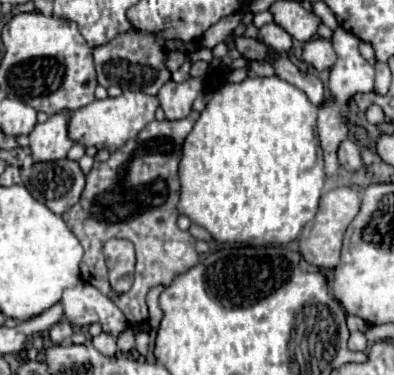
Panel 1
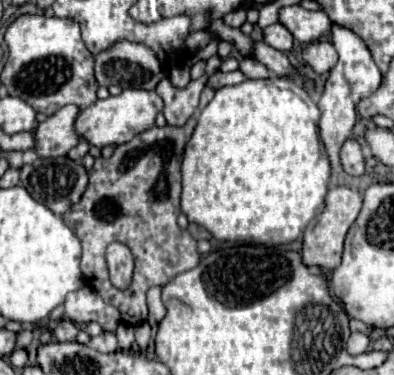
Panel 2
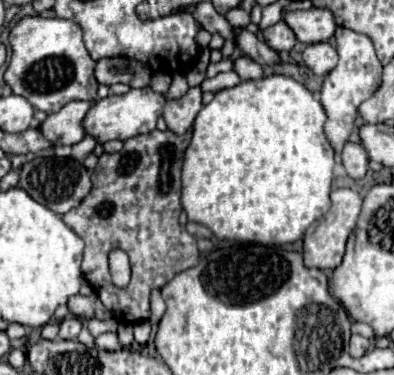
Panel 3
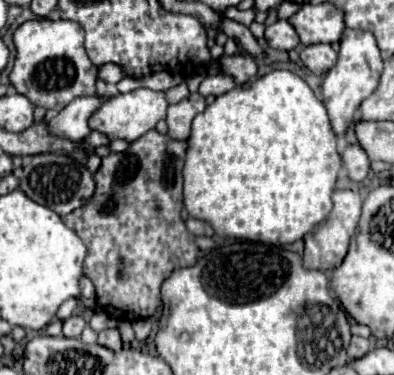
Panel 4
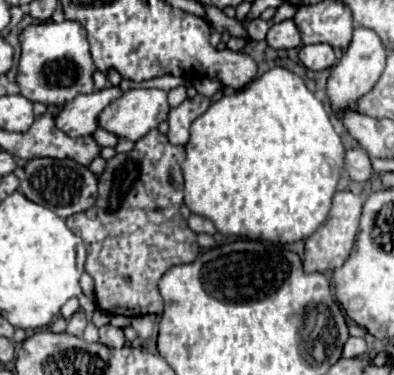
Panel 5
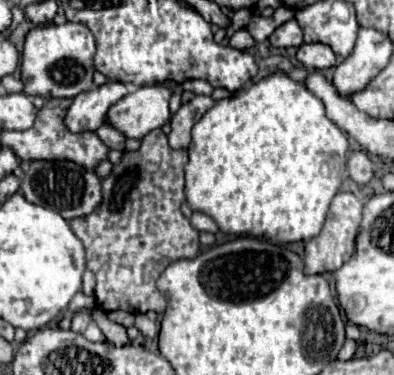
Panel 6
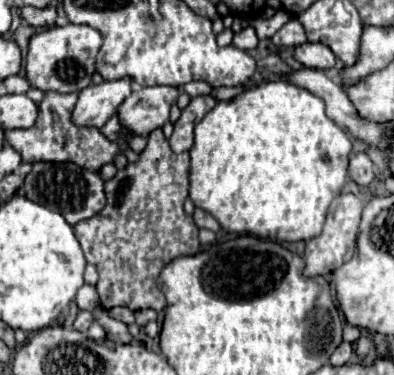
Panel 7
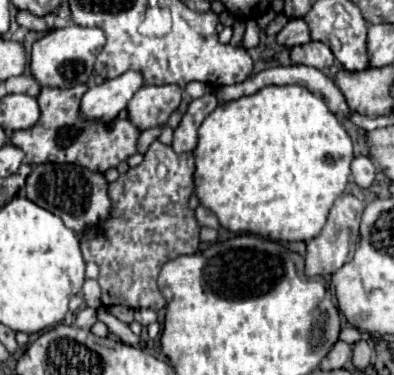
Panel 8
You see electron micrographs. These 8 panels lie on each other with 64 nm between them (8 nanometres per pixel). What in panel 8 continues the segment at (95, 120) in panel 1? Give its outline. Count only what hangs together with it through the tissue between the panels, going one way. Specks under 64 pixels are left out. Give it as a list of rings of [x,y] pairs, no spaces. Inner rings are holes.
[[[176,84],[164,86],[144,86],[140,88],[128,104],[130,122],[140,130],[164,126],[166,120],[178,110],[184,90]]]

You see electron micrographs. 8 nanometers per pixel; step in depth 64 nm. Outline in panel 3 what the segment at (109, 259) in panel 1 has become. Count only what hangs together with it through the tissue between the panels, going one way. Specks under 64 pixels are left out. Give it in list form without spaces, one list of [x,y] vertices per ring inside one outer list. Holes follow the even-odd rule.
[[[114,250],[110,254],[110,272],[116,286],[126,286],[130,282],[130,264],[126,252]]]

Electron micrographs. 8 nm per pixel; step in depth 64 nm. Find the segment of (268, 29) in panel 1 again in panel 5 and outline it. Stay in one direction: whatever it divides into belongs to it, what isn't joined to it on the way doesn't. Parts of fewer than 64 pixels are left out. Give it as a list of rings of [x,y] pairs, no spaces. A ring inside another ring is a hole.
[[[284,20],[284,22],[274,24],[274,26],[270,28],[270,32],[268,32],[268,36],[266,36],[266,42],[268,42],[268,46],[272,46],[272,48],[276,48],[276,50],[278,50],[278,48],[288,50],[288,48],[298,48],[298,46],[302,46],[302,36],[300,36],[294,20]]]

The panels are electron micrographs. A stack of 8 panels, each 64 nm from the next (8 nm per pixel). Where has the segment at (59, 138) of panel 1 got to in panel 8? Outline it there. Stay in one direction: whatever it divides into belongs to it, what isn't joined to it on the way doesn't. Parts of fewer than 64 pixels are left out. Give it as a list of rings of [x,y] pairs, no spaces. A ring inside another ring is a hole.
[[[128,70],[114,80],[106,80],[100,86],[92,86],[82,98],[80,112],[88,120],[104,122],[114,120],[142,86],[144,86],[142,72]]]

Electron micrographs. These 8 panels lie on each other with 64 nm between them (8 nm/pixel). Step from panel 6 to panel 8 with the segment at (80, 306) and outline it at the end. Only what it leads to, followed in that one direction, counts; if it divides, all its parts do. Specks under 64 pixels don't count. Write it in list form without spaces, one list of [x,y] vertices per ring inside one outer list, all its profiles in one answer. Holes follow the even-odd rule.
[[[86,280],[82,292],[84,292],[84,298],[86,298],[88,306],[92,306],[92,308],[100,306],[100,286],[98,286],[98,280]]]

